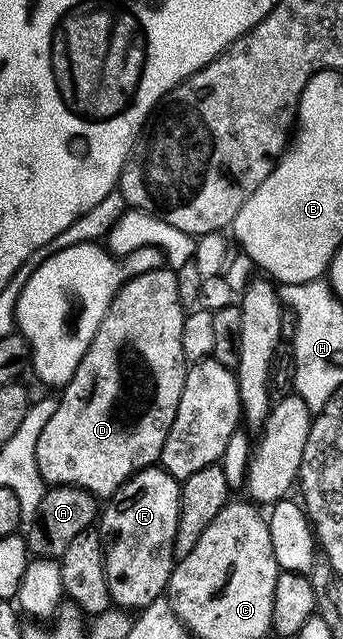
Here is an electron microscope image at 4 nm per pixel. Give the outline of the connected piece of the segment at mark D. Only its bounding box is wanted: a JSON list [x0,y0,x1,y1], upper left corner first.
[35,266,185,498]

